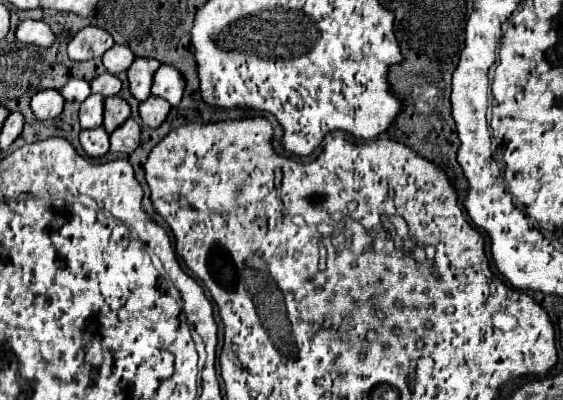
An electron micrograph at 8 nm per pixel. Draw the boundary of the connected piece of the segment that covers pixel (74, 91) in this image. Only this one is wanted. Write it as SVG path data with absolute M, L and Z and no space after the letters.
M71 79L71 81L61 89L61 95L63 95L67 101L83 103L83 101L91 95L91 87L89 87L89 83L83 81L83 79Z

